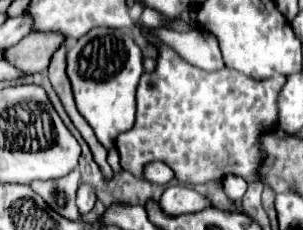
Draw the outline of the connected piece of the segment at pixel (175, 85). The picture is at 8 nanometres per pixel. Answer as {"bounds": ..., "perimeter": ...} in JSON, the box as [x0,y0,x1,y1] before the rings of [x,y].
{"bounds":[116,24,286,186],"perimeter":[[[140,24],[140,30],[158,50],[156,70],[142,74],[136,94],[136,124],[116,140],[120,166],[142,178],[146,164],[162,160],[174,170],[176,180],[192,186],[218,182],[228,174],[242,176],[246,182],[262,182],[260,168],[266,162],[266,152],[260,140],[266,130],[278,124],[278,94],[286,84],[286,76],[252,80],[226,66],[206,72],[180,58],[148,26]]]}

